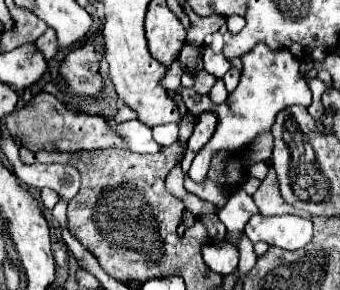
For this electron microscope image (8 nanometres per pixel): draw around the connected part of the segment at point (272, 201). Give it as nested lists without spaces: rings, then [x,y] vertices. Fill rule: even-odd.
[[[269,166],[269,174],[261,182],[257,192],[253,194],[253,200],[255,200],[255,204],[257,204],[257,208],[259,208],[259,212],[263,216],[300,213],[300,210],[285,204],[285,200],[281,200],[281,192],[279,192],[279,184],[277,184],[277,174],[273,172],[273,166]]]

